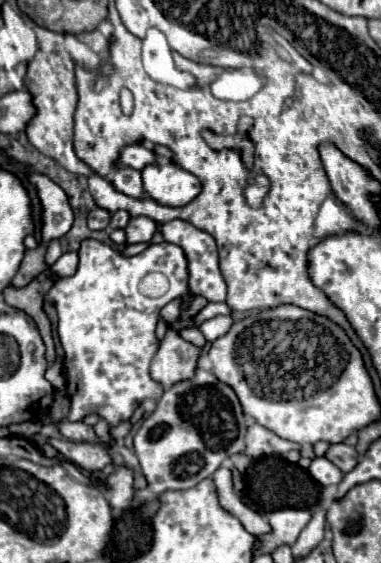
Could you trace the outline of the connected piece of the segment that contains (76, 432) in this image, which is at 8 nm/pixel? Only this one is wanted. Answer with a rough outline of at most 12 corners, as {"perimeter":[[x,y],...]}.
{"perimeter":[[56,422],[54,426],[68,440],[98,442],[92,426],[84,422]]}

